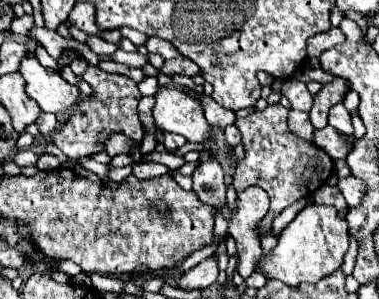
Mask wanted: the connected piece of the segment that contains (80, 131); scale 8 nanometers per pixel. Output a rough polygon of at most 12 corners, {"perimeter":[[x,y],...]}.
{"perimeter":[[89,67],[95,89],[53,143],[69,159],[103,151],[121,131],[141,141],[141,93],[121,74]]}

